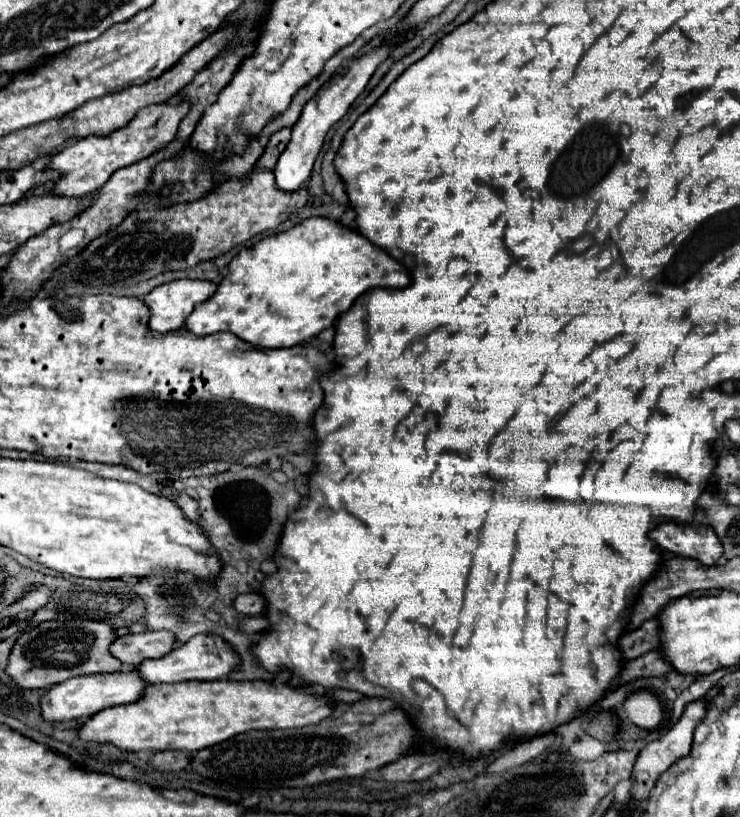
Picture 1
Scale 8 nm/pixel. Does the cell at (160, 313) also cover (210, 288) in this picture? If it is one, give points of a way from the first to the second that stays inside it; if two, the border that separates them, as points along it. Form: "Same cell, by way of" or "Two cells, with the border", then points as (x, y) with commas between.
Same cell, by way of (174, 311), (177, 293)

